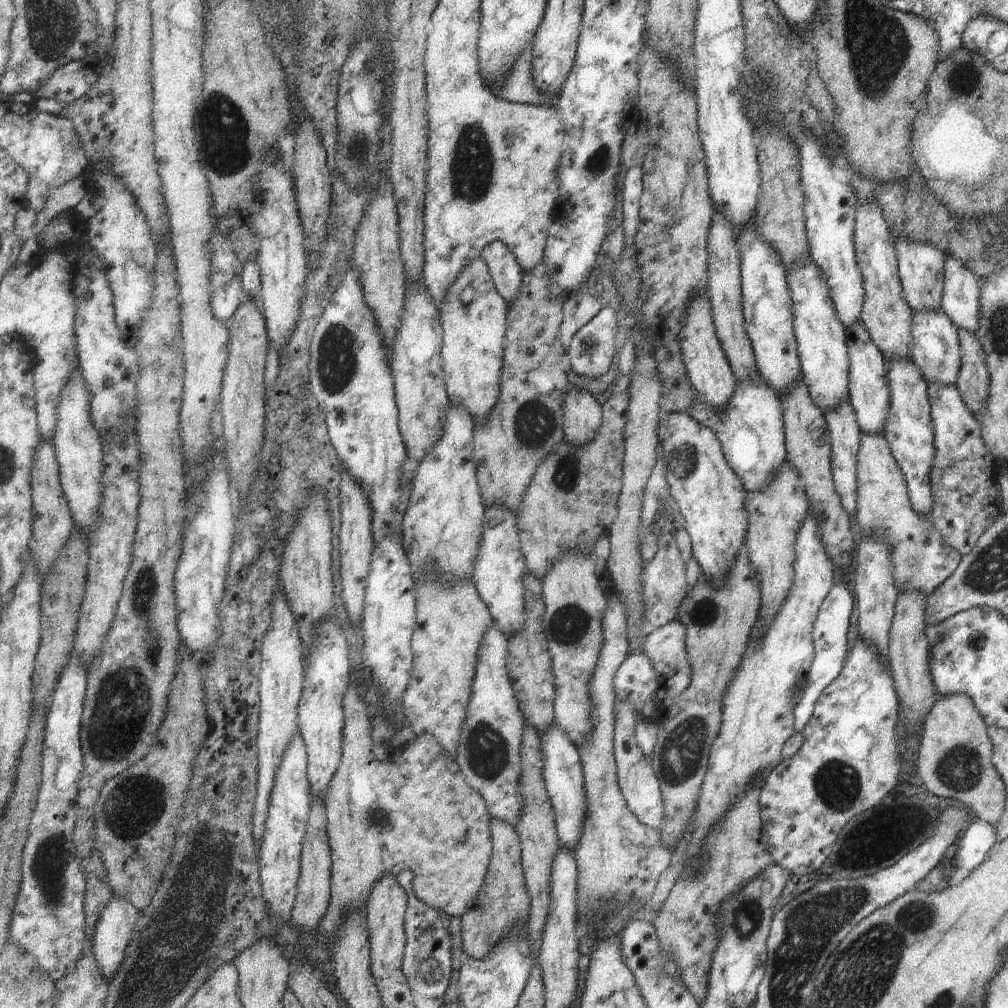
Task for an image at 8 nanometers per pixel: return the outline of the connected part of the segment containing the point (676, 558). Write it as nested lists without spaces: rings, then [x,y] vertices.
[[[663,534],[658,539],[659,550],[650,563],[644,562],[644,599],[646,600],[646,620],[651,629],[661,628],[675,620],[679,608],[685,598],[688,585],[688,570],[682,559],[682,554],[677,544],[676,535]]]

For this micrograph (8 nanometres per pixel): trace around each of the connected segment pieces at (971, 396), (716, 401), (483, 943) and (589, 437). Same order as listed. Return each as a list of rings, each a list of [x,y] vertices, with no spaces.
[[[956,330],[960,346],[960,367],[954,386],[965,406],[975,417],[984,412],[988,398],[989,373],[979,341],[964,330]]]
[[[705,291],[703,292],[701,297],[693,297],[689,303],[684,329],[679,338],[684,354],[684,363],[689,373],[689,382],[695,394],[699,395],[705,403],[708,403],[708,406],[712,407],[714,411],[721,411],[732,397],[737,380],[720,346],[720,341],[716,337],[711,302],[709,302]]]
[[[492,817],[490,823],[494,849],[485,884],[479,894],[483,916],[463,916],[463,946],[469,956],[482,959],[491,954],[493,949],[519,924],[527,925],[532,909],[532,898],[526,885],[522,862],[520,834],[511,823],[501,819]]]
[[[577,387],[570,388],[565,405],[565,440],[574,447],[592,443],[604,421],[602,403]]]

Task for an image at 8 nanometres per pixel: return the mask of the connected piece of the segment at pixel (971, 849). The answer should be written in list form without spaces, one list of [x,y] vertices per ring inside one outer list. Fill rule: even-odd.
[[[974,820],[960,840],[952,847],[955,868],[961,875],[969,874],[988,855],[989,848],[997,842],[994,828],[986,822]]]

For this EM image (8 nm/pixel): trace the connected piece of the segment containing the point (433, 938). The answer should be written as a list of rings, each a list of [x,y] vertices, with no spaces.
[[[405,869],[397,874],[400,885],[408,894],[408,910],[406,922],[406,951],[404,954],[404,973],[408,978],[408,986],[415,994],[423,998],[443,1000],[444,1004],[447,989],[451,988],[453,974],[453,958],[451,958],[451,934],[447,930],[446,917],[437,909],[431,908],[417,898],[414,891],[415,873],[411,869]]]

